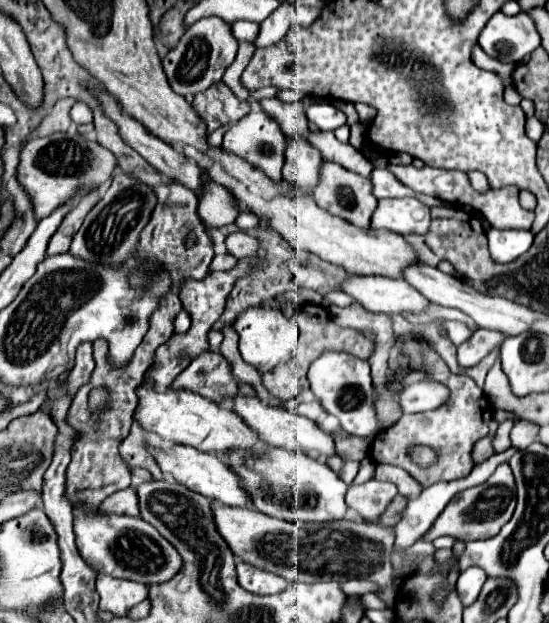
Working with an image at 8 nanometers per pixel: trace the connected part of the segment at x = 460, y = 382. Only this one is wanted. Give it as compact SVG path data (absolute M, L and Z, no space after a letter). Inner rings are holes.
M404 337L402 341L404 341L402 355L406 355L412 361L412 365L428 365L428 371L430 371L434 381L440 381L440 383L452 387L452 397L440 409L434 409L430 413L400 417L400 421L396 425L378 433L374 443L372 443L372 459L376 463L390 463L390 465L406 469L420 483L422 489L430 487L436 481L462 479L474 467L472 457L470 457L474 443L488 433L488 425L484 423L484 415L486 415L486 411L490 411L488 409L488 399L486 399L484 391L468 375L452 375L452 371L446 367L446 363L430 347L426 347L424 343L420 343L416 339L408 339L408 337ZM422 351L426 353L426 357L420 357ZM412 443L430 445L432 449L436 449L438 451L438 463L434 467L426 469L426 471L416 467L406 455L406 449Z

